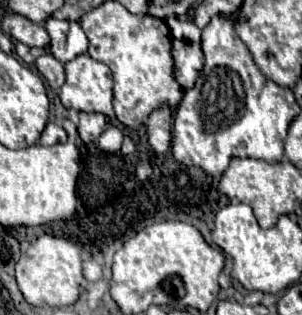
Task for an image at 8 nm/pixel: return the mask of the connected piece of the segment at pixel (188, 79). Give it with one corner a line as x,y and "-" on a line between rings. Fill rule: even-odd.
174,40
172,58
174,58
174,78
176,78
176,82
184,90
190,90
194,86
196,78
200,76
202,66
204,66
204,56
202,56
200,44
198,42

